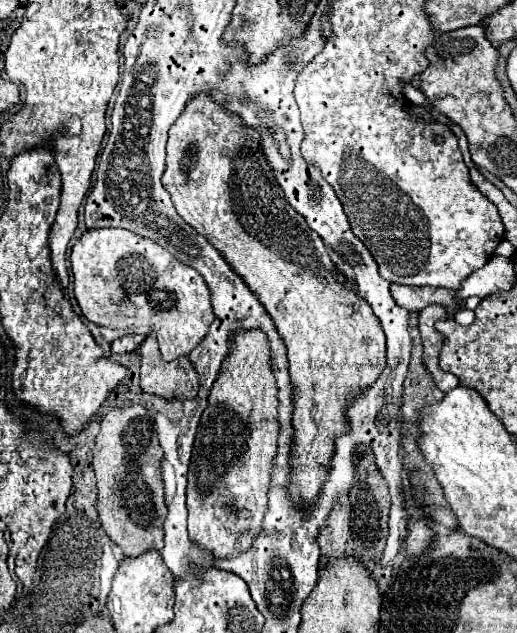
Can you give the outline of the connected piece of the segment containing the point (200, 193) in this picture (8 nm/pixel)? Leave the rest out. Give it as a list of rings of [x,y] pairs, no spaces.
[[[206,95],[194,99],[178,121],[172,125],[166,143],[166,171],[162,183],[172,195],[178,215],[198,231],[224,261],[242,277],[250,291],[260,299],[278,327],[290,363],[292,385],[296,387],[294,407],[294,449],[292,449],[292,483],[290,493],[296,501],[312,503],[328,473],[328,461],[334,453],[334,439],[348,429],[348,397],[370,387],[384,369],[386,339],[384,331],[364,299],[352,289],[352,281],[336,269],[332,253],[324,247],[320,235],[312,231],[304,217],[292,211],[280,185],[274,181],[270,165],[258,149],[260,133],[244,127],[236,115],[228,115]]]

